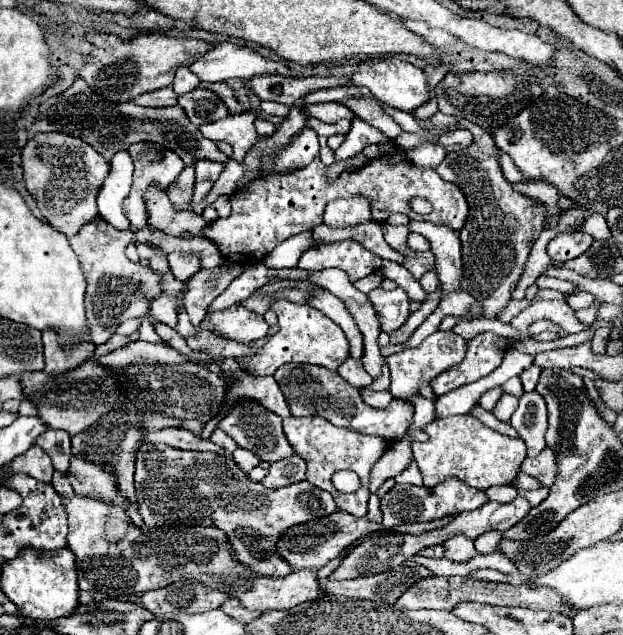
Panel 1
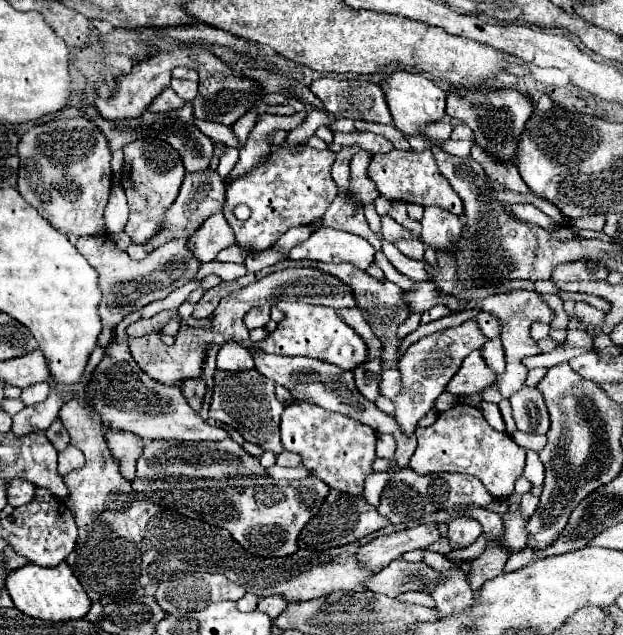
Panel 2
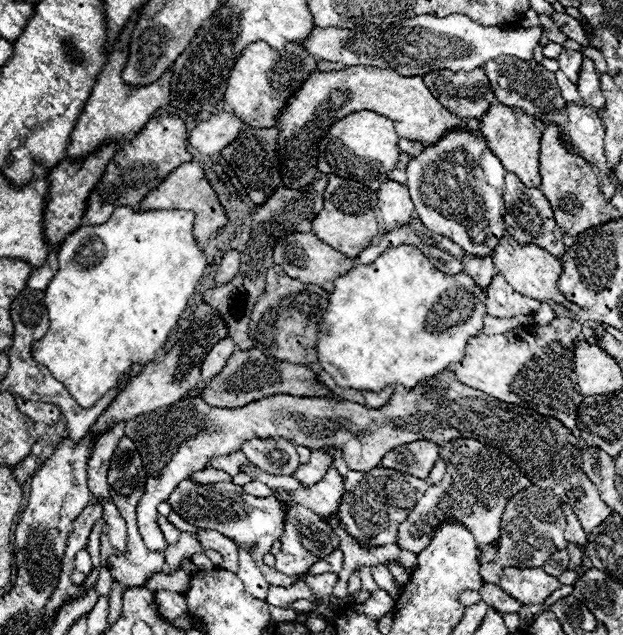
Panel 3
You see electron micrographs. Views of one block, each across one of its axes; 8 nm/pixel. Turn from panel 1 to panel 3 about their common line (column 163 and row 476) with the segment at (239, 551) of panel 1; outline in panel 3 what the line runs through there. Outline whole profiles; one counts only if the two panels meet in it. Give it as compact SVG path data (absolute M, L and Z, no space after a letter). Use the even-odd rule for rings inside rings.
M458 438L454 442L446 442L444 446L440 446L440 458L446 460L446 476L442 478L438 488L426 490L426 494L418 500L406 522L398 526L396 544L402 550L400 562L410 572L416 568L416 554L420 554L430 544L434 530L444 520L460 522L472 532L476 544L492 544L494 540L498 540L500 518L506 502L518 490L530 486L530 480L506 454L478 440Z

